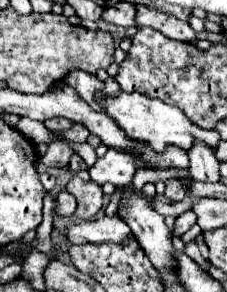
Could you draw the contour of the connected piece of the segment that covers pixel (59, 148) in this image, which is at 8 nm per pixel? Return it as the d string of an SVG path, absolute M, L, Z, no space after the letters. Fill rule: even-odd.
M55 140L49 144L47 152L39 158L39 162L43 162L45 166L67 166L71 156L73 156L73 150L69 148L69 144Z

